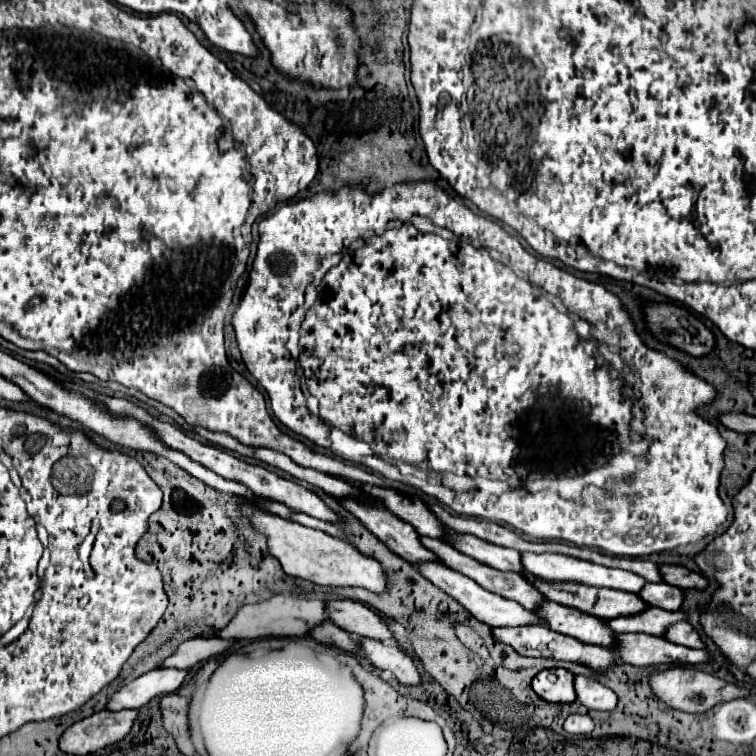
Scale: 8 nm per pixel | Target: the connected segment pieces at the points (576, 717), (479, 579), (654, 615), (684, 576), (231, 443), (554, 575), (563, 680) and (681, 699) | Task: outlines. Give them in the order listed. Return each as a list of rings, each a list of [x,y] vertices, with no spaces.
[[[571,714],[565,720],[565,730],[571,734],[589,734],[593,732],[593,720],[583,714]]]
[[[421,536],[419,540],[423,540],[423,546],[431,548],[431,552],[435,552],[435,556],[439,556],[439,560],[443,560],[443,564],[447,568],[475,580],[479,586],[483,586],[485,590],[489,590],[497,596],[515,600],[527,610],[535,610],[541,602],[545,602],[545,598],[517,572],[499,572],[491,566],[479,564],[477,560],[463,556],[461,552],[457,552],[443,540],[431,540],[425,536]]]
[[[649,606],[647,612],[639,612],[639,616],[619,616],[615,620],[605,620],[605,624],[613,632],[643,632],[643,634],[653,634],[653,636],[663,636],[663,632],[679,622],[685,620],[683,612],[665,612],[661,608]]]
[[[663,564],[659,566],[663,582],[665,584],[673,584],[677,588],[705,588],[707,580],[701,574],[695,574],[691,570],[687,570],[685,566],[675,566],[675,564]]]
[[[193,428],[199,436],[203,436],[205,440],[209,440],[209,442],[213,442],[213,444],[219,444],[219,446],[223,446],[223,448],[227,448],[227,450],[235,450],[237,452],[237,440],[235,438],[231,438],[231,436],[227,436],[227,434],[223,434],[223,432],[211,432],[211,430],[205,430],[205,428]]]
[[[521,552],[521,560],[523,560],[523,568],[527,568],[527,572],[531,572],[537,578],[547,580],[547,582],[577,582],[577,584],[597,586],[597,588],[615,588],[615,590],[633,592],[633,594],[637,594],[643,588],[643,584],[645,584],[645,580],[641,576],[633,574],[633,572],[599,566],[599,564],[585,562],[585,560],[579,560],[579,558],[563,556],[563,554],[531,554],[531,552]]]
[[[563,668],[543,670],[533,678],[533,690],[547,702],[575,702],[575,676]]]
[[[671,666],[667,670],[651,672],[649,674],[649,686],[651,686],[651,692],[661,702],[665,702],[669,708],[675,708],[675,710],[681,710],[681,712],[691,712],[691,714],[701,714],[701,712],[711,710],[719,702],[727,702],[727,700],[747,696],[747,690],[741,690],[735,684],[723,682],[717,676],[711,676],[707,672],[699,672],[695,668],[685,668],[685,666]]]

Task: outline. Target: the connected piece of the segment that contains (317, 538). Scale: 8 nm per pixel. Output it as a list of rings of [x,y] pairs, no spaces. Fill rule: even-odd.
[[[243,508],[243,514],[253,522],[253,526],[267,536],[269,552],[281,562],[285,574],[311,580],[321,586],[361,586],[375,594],[387,592],[387,578],[381,564],[373,558],[365,558],[345,540],[335,540],[325,532],[307,528],[303,524],[283,520],[279,516],[255,512],[251,508]]]

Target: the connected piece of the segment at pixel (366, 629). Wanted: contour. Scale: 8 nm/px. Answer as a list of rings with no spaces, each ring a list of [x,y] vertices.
[[[329,600],[325,602],[325,608],[329,622],[335,622],[351,636],[365,636],[381,642],[393,642],[393,636],[383,618],[377,616],[377,612],[367,608],[365,604],[355,600]]]

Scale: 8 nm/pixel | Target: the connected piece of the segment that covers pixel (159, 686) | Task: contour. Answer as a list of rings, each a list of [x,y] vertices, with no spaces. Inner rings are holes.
[[[155,668],[137,680],[125,684],[121,690],[117,690],[111,700],[107,702],[107,710],[125,710],[125,708],[141,708],[151,698],[163,696],[169,692],[175,692],[187,676],[187,670],[175,670],[175,668]]]

